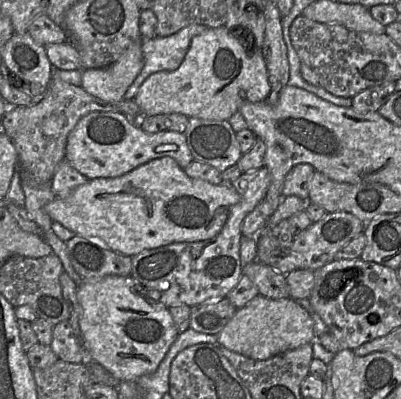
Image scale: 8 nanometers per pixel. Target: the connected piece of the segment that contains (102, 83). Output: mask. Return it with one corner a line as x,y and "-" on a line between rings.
142,39
130,45
115,63
104,68
82,70
80,87
107,102
123,100
144,66

